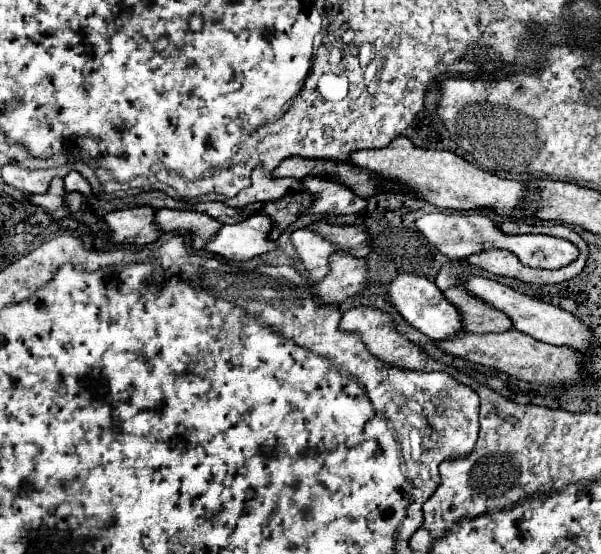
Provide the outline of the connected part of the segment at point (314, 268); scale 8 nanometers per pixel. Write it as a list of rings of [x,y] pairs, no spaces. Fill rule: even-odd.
[[[308,227],[294,231],[290,235],[290,241],[292,241],[298,257],[302,259],[310,279],[320,281],[328,273],[328,257],[336,249],[330,245],[330,241],[318,237]]]

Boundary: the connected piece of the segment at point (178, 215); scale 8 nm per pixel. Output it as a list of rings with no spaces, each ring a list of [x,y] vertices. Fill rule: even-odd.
[[[158,209],[154,215],[154,225],[160,227],[160,231],[188,233],[192,237],[192,249],[196,251],[200,251],[202,245],[222,227],[218,221],[204,213],[176,209]]]

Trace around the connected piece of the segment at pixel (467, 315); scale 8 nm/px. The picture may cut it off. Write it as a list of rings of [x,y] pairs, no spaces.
[[[450,287],[444,291],[444,297],[458,309],[462,317],[462,329],[470,333],[502,333],[512,329],[512,321],[492,309],[490,305],[482,303],[476,297],[470,297],[464,289],[460,287]]]

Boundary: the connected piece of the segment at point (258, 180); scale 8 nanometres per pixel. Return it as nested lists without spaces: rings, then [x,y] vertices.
[[[256,167],[252,171],[252,185],[244,191],[240,191],[234,199],[224,199],[228,207],[244,207],[250,203],[264,203],[264,201],[276,201],[284,197],[288,191],[302,191],[302,181],[294,179],[272,179],[268,173],[262,171],[262,167]]]

